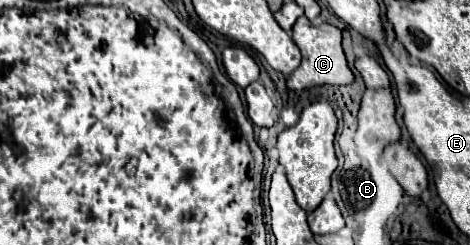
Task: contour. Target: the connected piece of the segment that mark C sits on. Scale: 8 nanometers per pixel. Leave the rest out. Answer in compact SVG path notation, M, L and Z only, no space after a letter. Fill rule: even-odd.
M299 17L293 25L293 41L303 53L301 65L287 77L289 89L307 89L315 85L349 85L353 83L353 73L347 67L345 53L341 49L341 31L335 25L323 23L313 25L307 17Z

